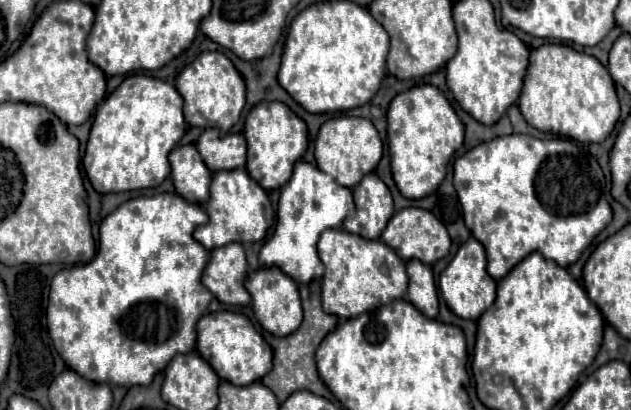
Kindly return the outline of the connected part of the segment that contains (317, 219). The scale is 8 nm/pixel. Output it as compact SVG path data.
M299 160L291 180L281 188L277 206L277 224L259 252L263 266L279 266L295 282L307 284L323 276L323 262L317 254L317 240L325 228L339 228L341 222L355 212L349 188L343 188L333 176L327 176L317 166Z

